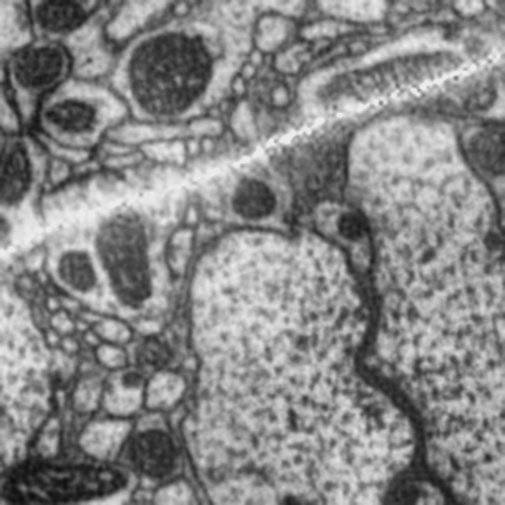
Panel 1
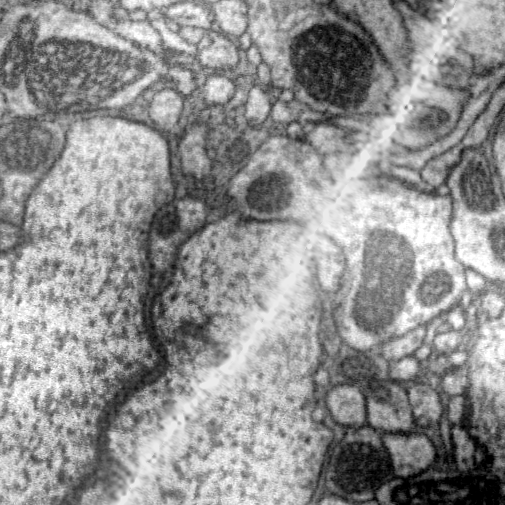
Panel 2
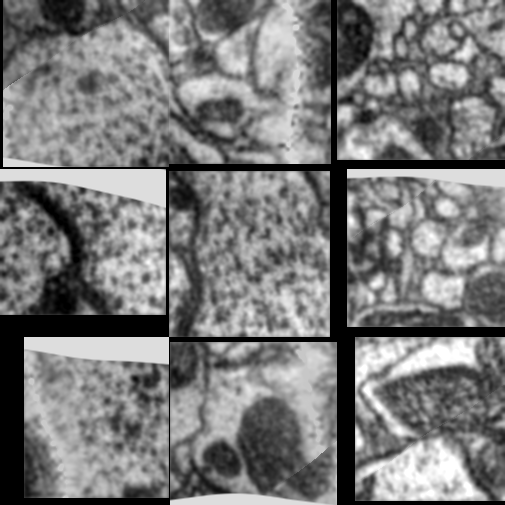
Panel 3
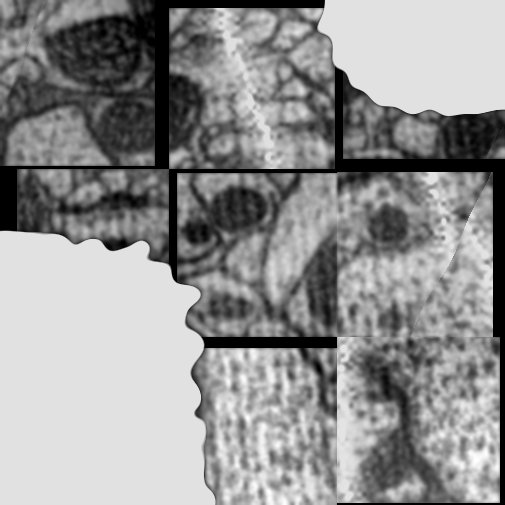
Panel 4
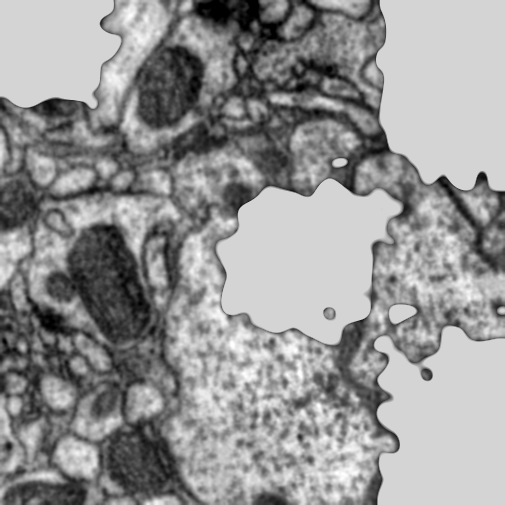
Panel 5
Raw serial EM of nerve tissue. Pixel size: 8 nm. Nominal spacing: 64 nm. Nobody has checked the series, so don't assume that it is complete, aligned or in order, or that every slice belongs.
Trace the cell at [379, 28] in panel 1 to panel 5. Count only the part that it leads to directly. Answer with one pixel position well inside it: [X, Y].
[300, 19]

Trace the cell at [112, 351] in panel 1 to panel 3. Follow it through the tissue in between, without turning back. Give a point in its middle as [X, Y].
[445, 209]

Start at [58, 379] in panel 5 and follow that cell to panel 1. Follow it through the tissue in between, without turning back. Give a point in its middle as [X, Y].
[86, 398]

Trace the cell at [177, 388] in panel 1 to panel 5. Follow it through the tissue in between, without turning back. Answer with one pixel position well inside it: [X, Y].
[144, 401]

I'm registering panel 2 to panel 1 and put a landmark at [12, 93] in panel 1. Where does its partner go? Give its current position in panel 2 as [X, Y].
[476, 97]

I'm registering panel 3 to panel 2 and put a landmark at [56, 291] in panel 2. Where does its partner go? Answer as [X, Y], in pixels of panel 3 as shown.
[289, 268]

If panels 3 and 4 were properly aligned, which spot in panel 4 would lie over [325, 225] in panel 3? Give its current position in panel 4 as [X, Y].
[332, 405]

